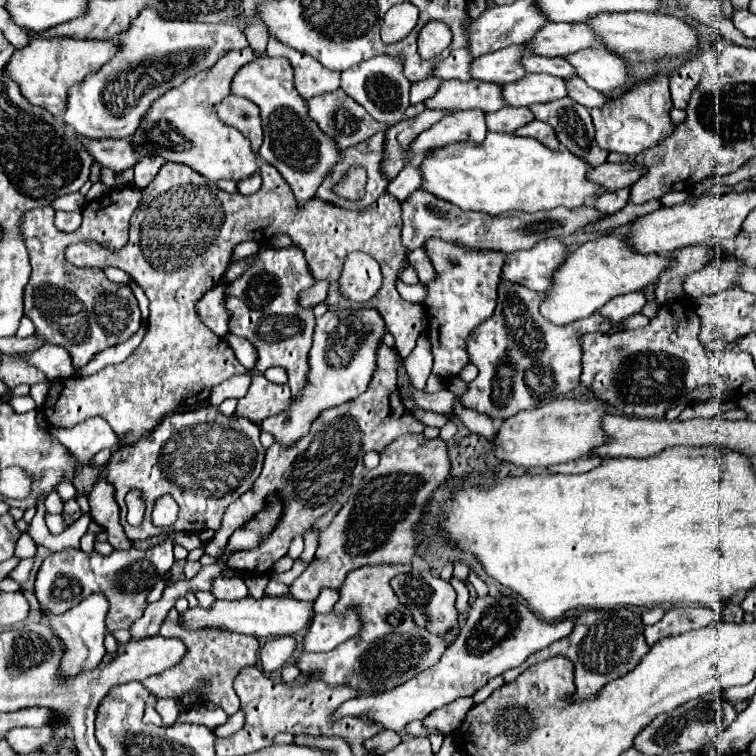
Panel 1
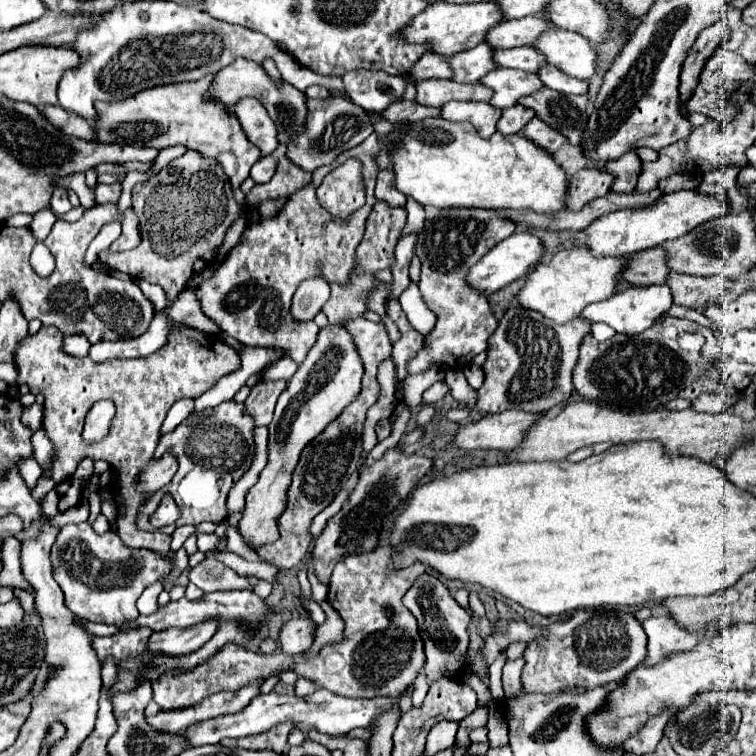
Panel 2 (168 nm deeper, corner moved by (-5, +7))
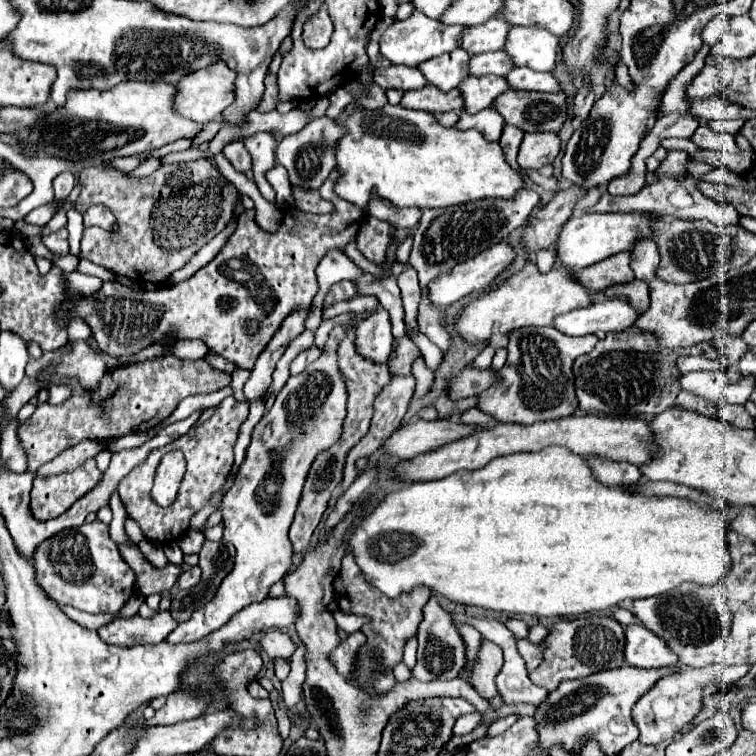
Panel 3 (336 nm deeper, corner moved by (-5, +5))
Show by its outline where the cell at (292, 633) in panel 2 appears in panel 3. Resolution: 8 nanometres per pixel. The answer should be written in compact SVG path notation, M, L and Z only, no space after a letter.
M267 631L265 635L261 635L259 645L269 657L289 659L293 655L293 651L295 651L295 645L293 645L291 637L287 633L283 633L283 631Z

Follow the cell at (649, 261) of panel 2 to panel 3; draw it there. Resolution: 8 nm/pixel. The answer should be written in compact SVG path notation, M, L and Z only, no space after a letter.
M623 251L621 255L613 255L601 263L585 267L581 271L573 271L573 279L587 287L589 291L603 291L617 283L627 283L633 279L631 271L631 253Z

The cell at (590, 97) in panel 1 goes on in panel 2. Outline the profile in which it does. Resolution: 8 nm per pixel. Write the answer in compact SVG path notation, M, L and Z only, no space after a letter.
M545 65L539 71L541 81L545 83L545 87L561 91L561 93L571 93L571 95L585 95L589 91L589 83L569 77L567 73L561 73L561 69L553 69L553 65Z

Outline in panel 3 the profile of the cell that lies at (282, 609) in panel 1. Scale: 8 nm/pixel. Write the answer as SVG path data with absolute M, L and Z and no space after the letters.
M169 611L155 613L151 619L141 619L139 615L129 619L115 619L103 625L97 633L109 645L133 647L133 645L155 645L161 643L173 629L177 621L169 615Z

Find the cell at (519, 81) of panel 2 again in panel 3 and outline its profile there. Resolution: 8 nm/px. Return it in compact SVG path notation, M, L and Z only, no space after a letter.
M485 75L485 77L467 77L461 81L461 97L465 99L465 111L477 113L493 105L495 97L509 89L505 77Z

